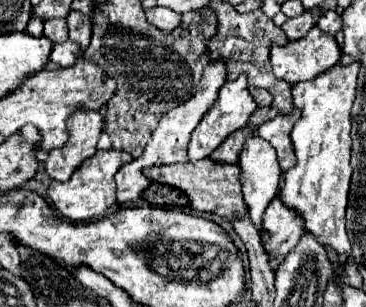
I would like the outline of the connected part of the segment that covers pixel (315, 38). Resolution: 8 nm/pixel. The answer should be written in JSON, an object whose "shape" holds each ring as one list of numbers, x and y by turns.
{"shape":[[313,26,305,38,297,40,297,42,289,42,287,46,273,46,271,48,271,66,273,66,273,74,279,80,285,80,289,84,297,84,301,80,313,80,319,74,327,72,329,68,333,68,341,58,341,48,335,40,335,36,321,32,317,26]]}

